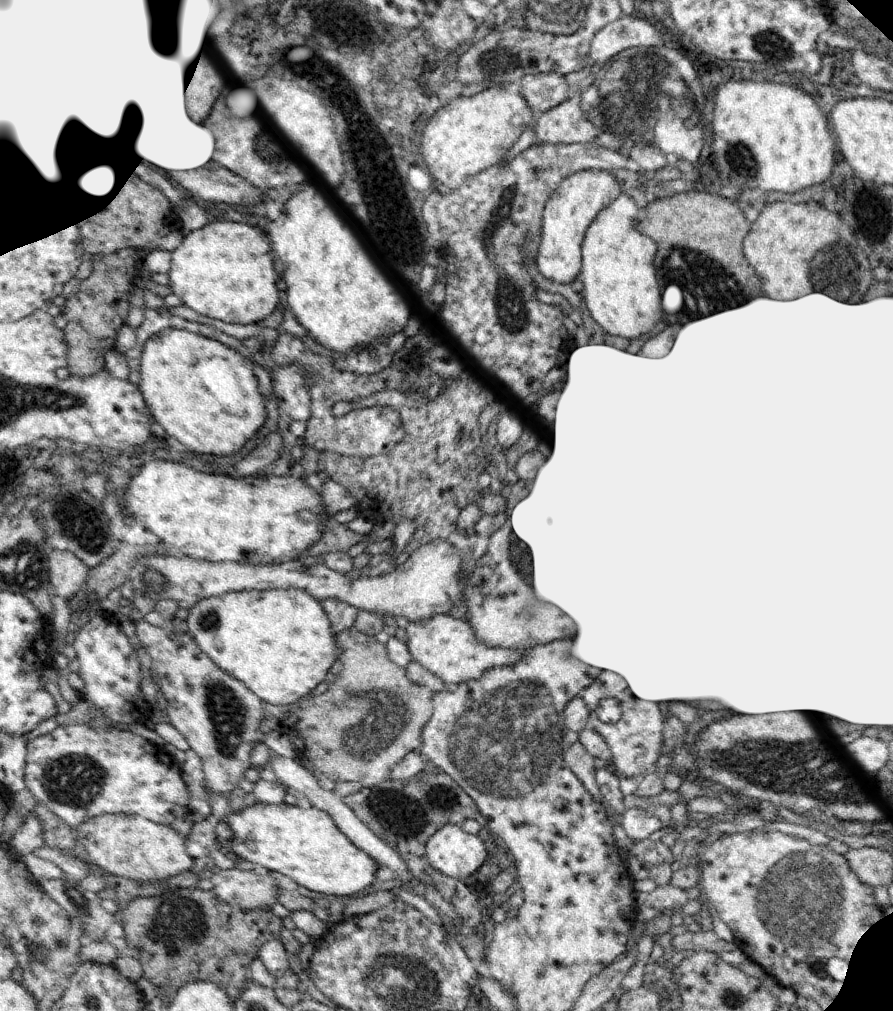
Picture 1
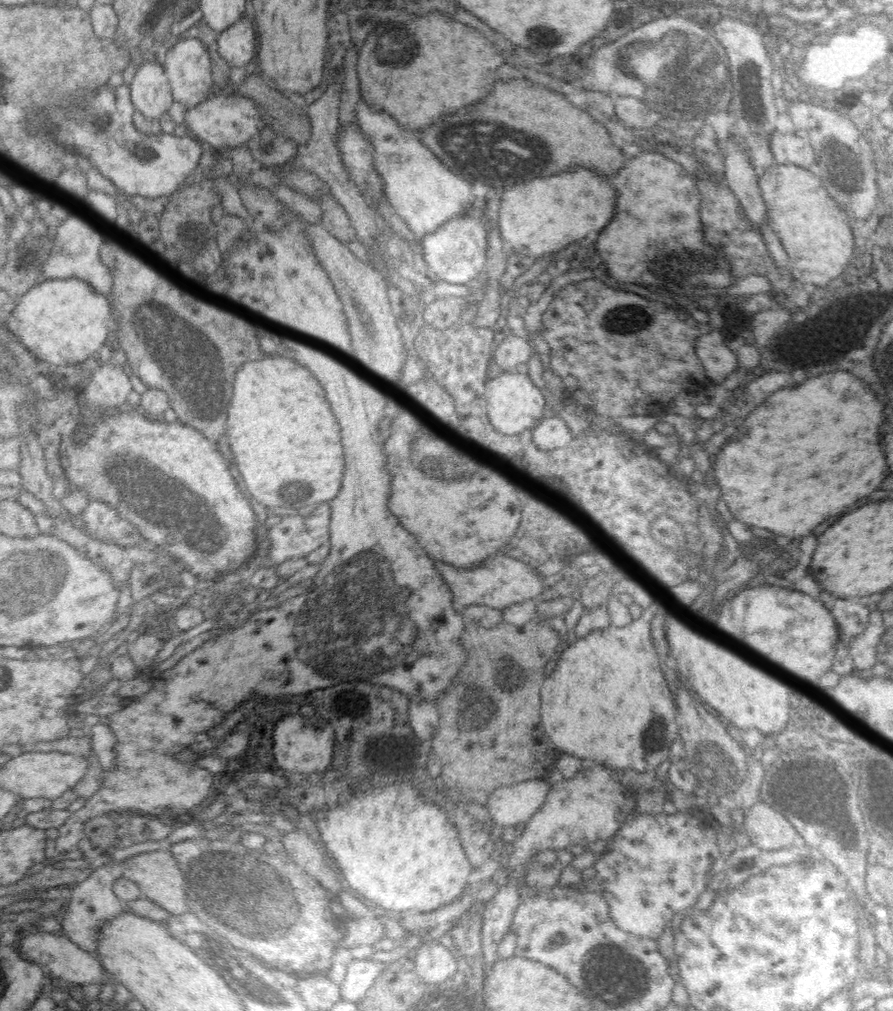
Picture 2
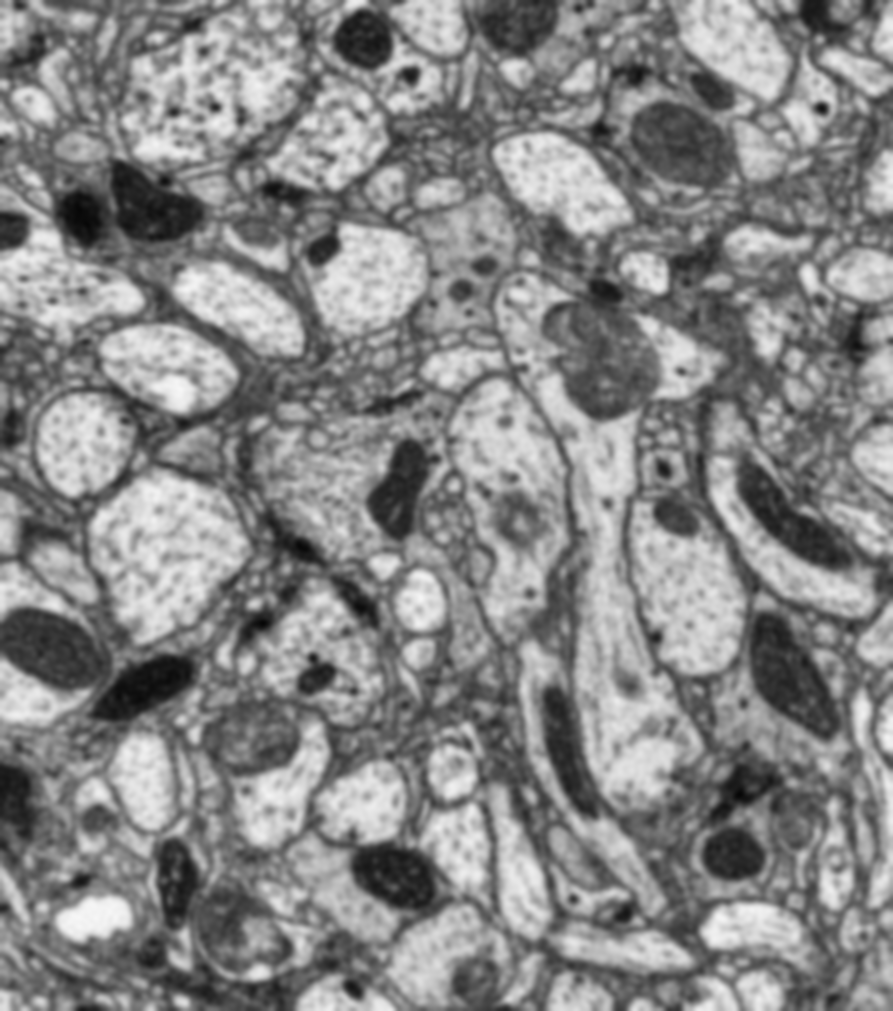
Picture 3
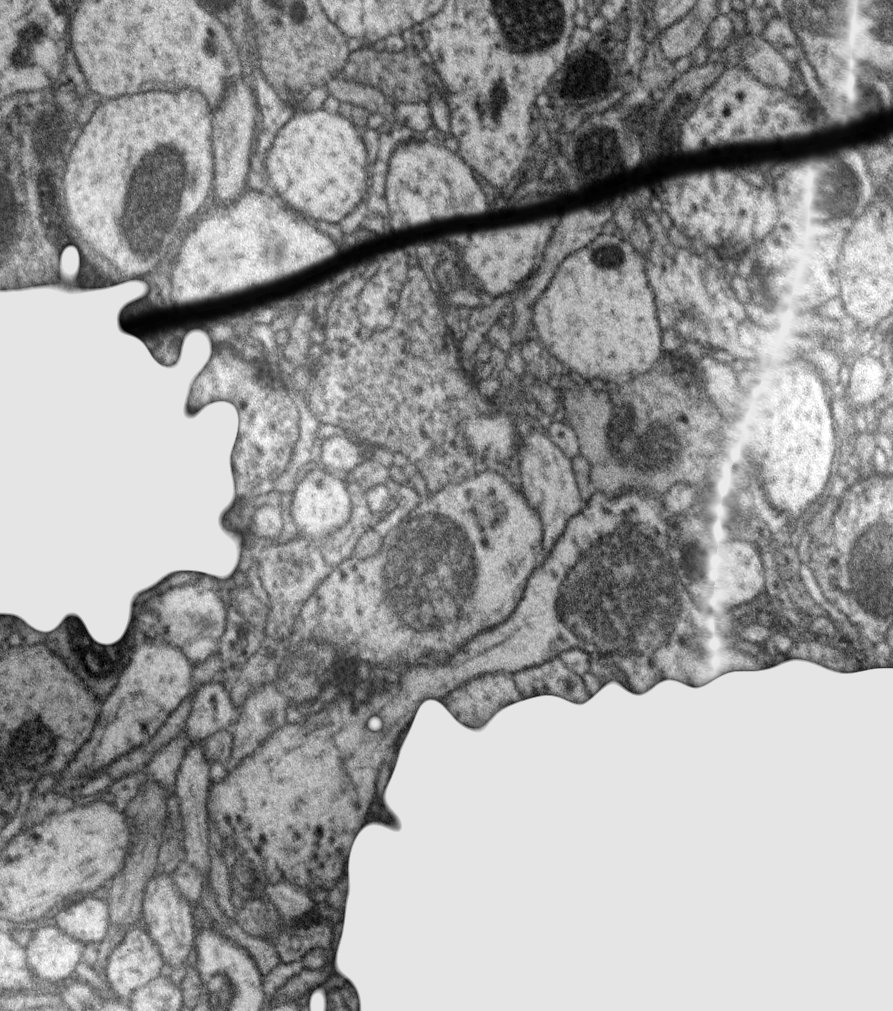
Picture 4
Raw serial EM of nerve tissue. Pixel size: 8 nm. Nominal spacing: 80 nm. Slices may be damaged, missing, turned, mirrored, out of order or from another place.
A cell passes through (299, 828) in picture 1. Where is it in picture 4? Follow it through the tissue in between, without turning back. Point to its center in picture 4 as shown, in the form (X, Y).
(790, 433)

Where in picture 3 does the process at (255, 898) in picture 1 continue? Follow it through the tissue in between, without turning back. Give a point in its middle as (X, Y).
(518, 73)

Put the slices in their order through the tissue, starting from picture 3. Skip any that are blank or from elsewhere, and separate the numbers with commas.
3, 2, 4, 1

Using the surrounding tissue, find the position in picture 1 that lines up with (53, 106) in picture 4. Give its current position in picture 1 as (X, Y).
(234, 50)

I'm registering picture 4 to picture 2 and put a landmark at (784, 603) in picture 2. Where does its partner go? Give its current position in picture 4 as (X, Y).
(406, 219)

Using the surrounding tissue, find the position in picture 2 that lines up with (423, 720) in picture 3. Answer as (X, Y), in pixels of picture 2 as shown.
(494, 297)

